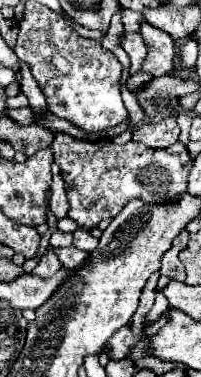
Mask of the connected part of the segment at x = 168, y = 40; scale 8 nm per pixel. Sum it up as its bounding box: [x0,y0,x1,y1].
[141,19,183,77]

